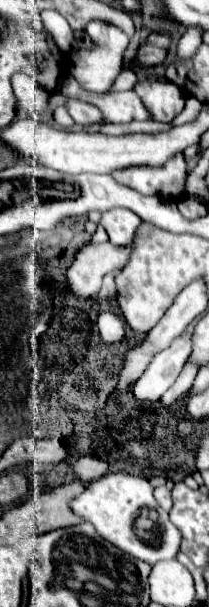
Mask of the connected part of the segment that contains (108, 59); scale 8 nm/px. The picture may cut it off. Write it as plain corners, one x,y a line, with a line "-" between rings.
91,21
87,25
87,35
93,41
95,49
77,49
71,55
71,75
75,77
75,81
91,93
105,93
115,77
121,73
123,69
123,53
127,49
129,37
125,37
125,33
121,33
117,27
107,25
107,23
99,23
99,21

